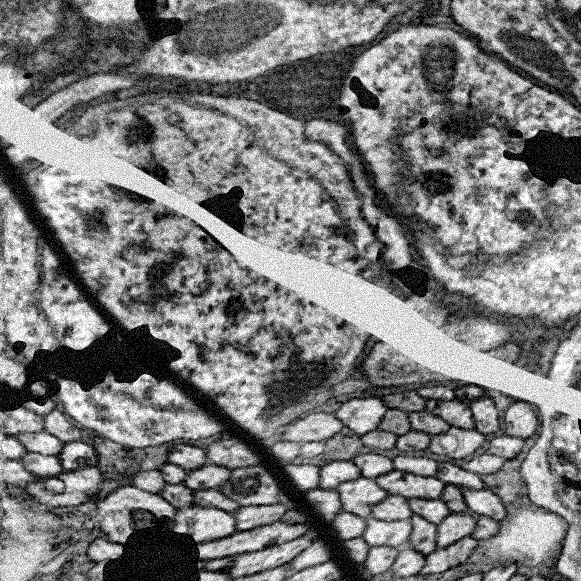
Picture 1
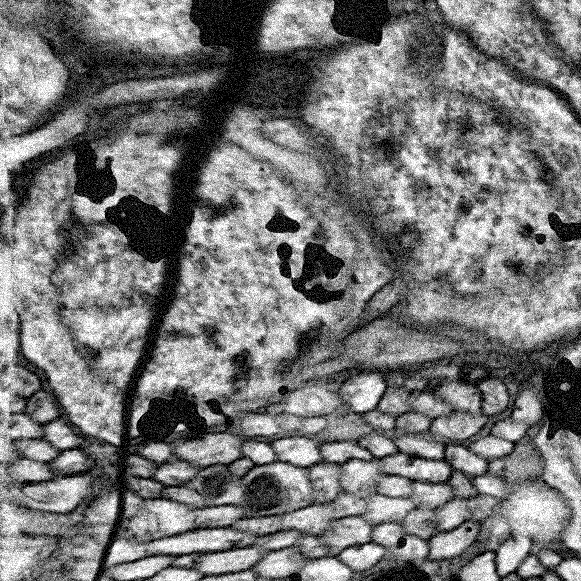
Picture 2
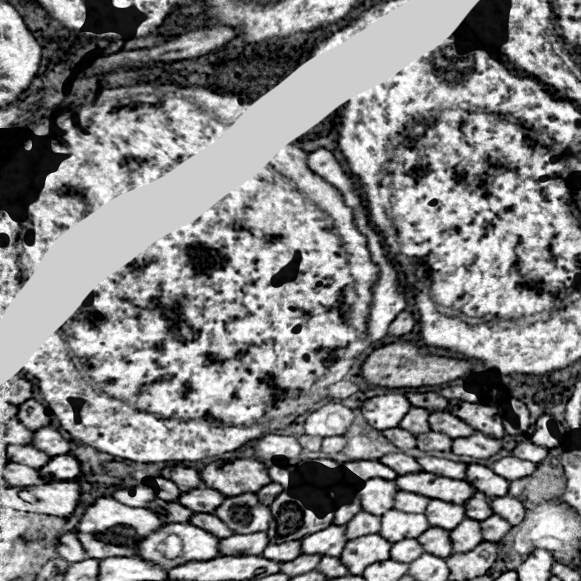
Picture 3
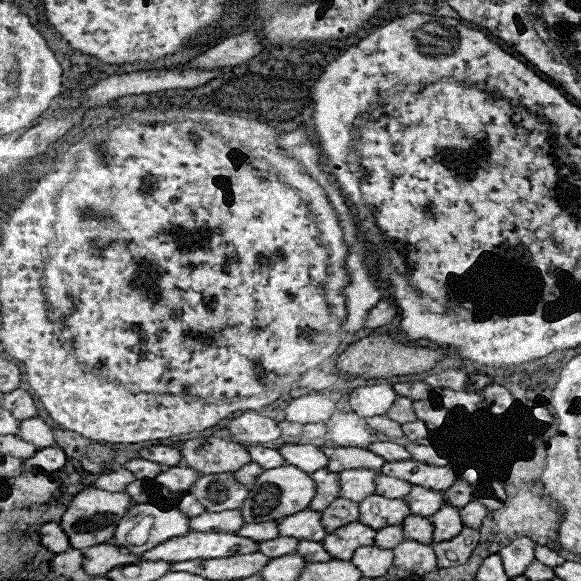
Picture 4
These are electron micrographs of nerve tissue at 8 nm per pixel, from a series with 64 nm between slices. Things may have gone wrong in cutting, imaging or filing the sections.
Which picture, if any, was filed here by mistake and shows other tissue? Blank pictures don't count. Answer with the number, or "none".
none

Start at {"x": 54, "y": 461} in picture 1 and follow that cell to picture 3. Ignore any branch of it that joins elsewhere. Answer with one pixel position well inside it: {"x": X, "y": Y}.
{"x": 17, "y": 475}

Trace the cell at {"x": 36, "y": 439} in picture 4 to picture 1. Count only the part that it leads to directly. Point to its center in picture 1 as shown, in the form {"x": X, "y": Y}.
{"x": 66, "y": 431}

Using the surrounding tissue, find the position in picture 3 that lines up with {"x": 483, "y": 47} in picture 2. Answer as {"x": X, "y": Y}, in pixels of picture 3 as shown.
{"x": 513, "y": 69}

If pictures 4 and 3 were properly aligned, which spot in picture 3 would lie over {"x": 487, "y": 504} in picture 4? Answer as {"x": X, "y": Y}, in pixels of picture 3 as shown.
{"x": 502, "y": 521}

